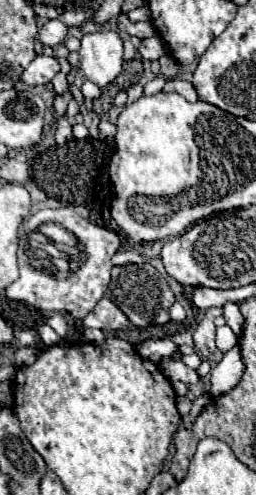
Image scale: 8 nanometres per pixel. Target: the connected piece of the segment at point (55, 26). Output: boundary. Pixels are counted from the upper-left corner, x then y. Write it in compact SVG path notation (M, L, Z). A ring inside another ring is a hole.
M59 19L45 21L43 27L39 29L39 41L49 47L57 47L59 43L65 41L65 37L67 37L67 27Z

